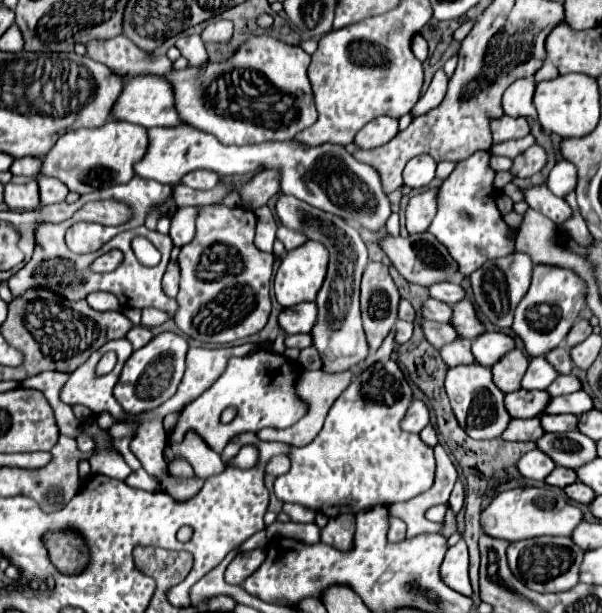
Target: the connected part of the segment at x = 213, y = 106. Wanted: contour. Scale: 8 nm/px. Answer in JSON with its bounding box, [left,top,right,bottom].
[86,33,318,145]

